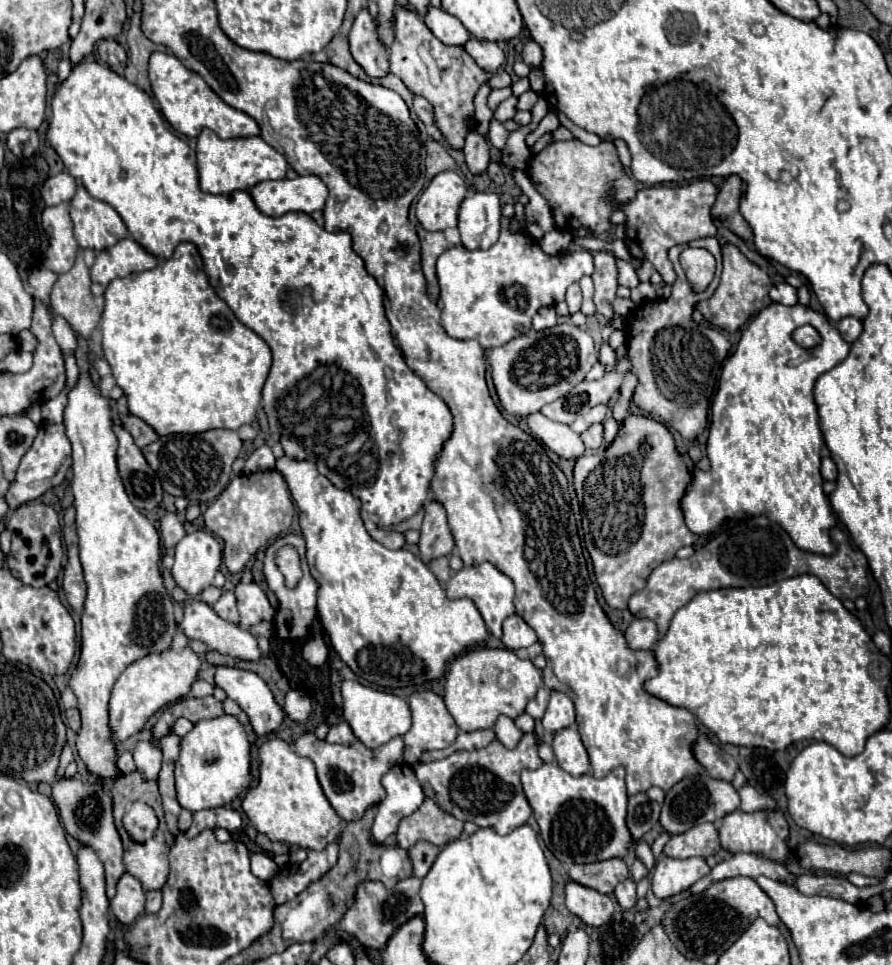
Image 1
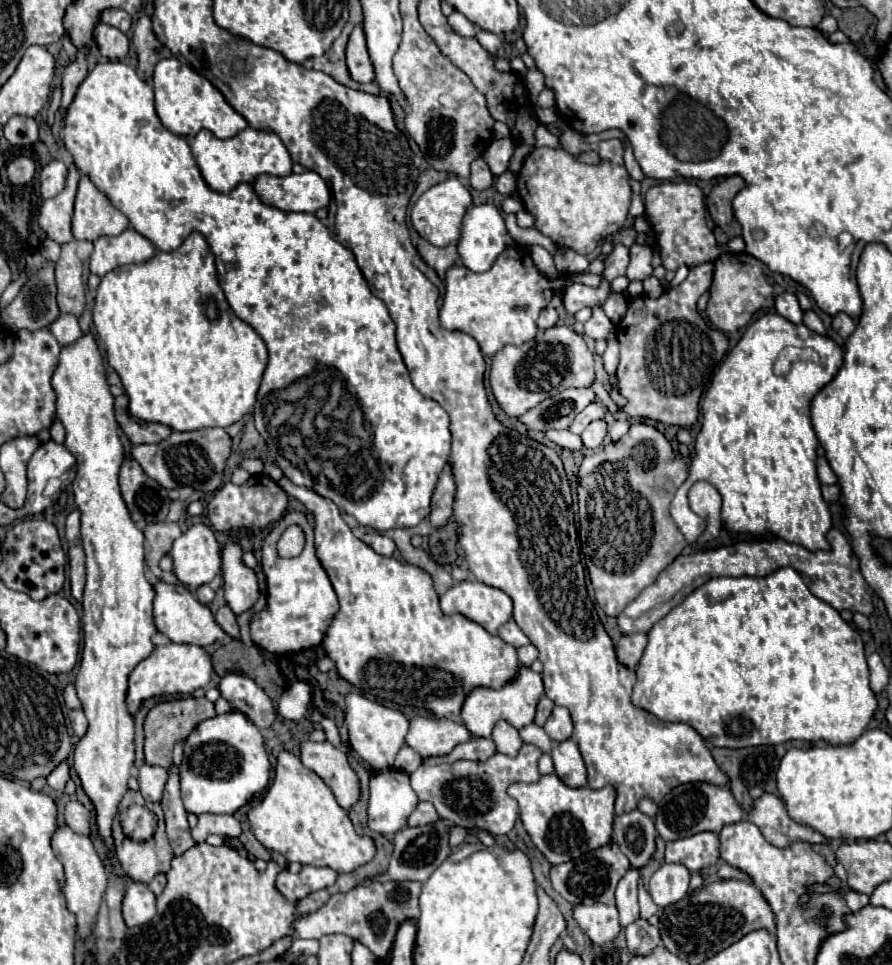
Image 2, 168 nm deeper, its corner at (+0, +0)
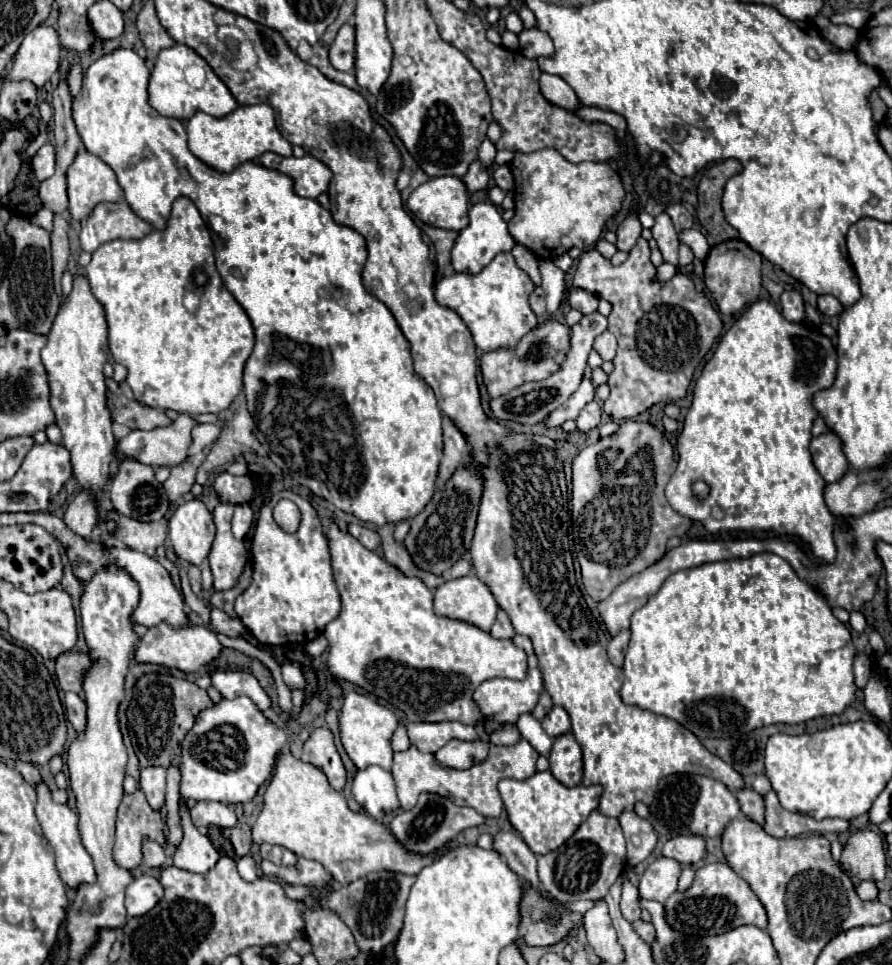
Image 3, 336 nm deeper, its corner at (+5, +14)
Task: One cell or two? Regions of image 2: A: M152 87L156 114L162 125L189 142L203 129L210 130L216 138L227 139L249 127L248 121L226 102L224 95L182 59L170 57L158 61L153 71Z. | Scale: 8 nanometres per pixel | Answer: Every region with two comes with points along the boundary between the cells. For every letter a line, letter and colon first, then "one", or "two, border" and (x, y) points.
A: one

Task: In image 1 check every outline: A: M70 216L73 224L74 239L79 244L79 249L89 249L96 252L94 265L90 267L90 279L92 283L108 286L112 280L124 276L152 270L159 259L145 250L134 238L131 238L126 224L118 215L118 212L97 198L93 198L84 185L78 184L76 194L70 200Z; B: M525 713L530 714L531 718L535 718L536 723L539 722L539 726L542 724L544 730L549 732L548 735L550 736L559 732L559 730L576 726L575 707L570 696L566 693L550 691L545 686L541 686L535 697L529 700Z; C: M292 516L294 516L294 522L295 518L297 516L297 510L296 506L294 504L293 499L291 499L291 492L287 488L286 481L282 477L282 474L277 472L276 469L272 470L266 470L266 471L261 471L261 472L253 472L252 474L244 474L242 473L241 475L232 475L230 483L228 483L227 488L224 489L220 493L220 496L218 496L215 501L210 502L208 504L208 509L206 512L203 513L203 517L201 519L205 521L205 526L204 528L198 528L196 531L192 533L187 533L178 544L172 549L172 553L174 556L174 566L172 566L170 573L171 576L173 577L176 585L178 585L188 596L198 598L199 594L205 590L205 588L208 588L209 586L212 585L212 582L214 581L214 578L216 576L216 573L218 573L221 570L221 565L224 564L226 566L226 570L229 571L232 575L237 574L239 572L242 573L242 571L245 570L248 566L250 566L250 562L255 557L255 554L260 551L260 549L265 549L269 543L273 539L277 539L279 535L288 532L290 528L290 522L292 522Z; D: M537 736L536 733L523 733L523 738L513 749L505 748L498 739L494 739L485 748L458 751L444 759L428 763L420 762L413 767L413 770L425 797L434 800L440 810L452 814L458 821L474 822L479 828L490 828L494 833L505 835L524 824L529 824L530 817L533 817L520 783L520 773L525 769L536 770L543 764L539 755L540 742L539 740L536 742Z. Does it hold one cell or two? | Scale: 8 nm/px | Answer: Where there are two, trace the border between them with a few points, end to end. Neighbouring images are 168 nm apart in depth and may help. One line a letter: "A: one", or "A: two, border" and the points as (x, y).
A: two, border (129, 235), (112, 245), (96, 253)
B: two, border (551, 691), (545, 712), (539, 722)
C: two, border (204, 528), (221, 542), (223, 563)
D: one

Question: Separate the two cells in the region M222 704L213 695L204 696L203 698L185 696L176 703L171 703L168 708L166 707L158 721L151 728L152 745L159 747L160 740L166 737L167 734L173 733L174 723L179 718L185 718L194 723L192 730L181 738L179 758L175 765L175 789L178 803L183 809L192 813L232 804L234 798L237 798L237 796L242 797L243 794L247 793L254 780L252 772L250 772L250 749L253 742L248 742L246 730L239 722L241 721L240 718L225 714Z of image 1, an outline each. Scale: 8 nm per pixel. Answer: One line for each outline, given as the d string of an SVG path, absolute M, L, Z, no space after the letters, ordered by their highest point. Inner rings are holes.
M188 695L176 701L176 703L171 703L151 728L152 745L159 747L160 740L166 737L167 734L173 733L174 723L179 718L185 718L196 723L200 720L223 716L225 713L222 704L213 695L204 696L203 698L190 698Z
M223 714L200 720L180 741L175 765L175 789L178 803L192 813L232 804L237 796L247 793L254 780L250 772L252 741L248 742L240 718Z

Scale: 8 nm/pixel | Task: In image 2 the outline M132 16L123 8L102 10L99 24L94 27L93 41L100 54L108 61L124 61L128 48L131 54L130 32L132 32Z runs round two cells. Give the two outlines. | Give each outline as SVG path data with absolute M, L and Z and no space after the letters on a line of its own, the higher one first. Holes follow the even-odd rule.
M123 8L102 10L99 17L99 23L114 26L114 28L118 28L122 33L130 34L130 32L132 32L132 16L127 14Z
M99 23L94 27L93 41L99 48L100 54L108 58L108 61L124 61L128 48L131 54L130 36L122 33L114 26Z

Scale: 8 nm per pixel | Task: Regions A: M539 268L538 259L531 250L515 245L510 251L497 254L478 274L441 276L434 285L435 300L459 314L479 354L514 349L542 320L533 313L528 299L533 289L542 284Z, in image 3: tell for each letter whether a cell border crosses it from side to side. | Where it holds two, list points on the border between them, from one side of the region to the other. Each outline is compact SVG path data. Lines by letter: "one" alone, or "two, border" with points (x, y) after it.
A: two, border (510, 251), (514, 262), (536, 285)

